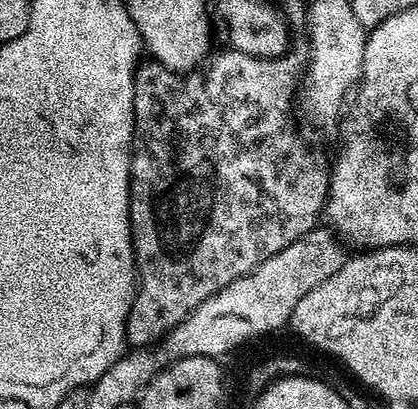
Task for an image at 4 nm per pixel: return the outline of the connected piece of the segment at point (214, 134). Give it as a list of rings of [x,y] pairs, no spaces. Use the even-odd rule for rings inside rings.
[[[233,48],[225,49],[214,59],[211,57],[201,68],[185,76],[165,70],[153,60],[147,61],[147,66],[139,65],[134,75],[132,126],[142,133],[146,150],[150,153],[150,162],[158,173],[158,183],[154,186],[154,218],[158,221],[158,238],[162,241],[162,250],[141,249],[136,256],[140,285],[134,298],[134,307],[130,310],[130,321],[126,323],[126,337],[129,345],[134,348],[146,348],[157,343],[173,326],[183,322],[201,302],[208,300],[213,294],[219,294],[237,278],[251,274],[261,262],[288,248],[288,244],[300,240],[308,231],[315,229],[319,225],[318,217],[321,219],[324,214],[330,192],[331,167],[328,165],[328,158],[326,162],[320,151],[306,146],[305,140],[294,131],[294,97],[299,97],[300,87],[304,82],[304,71],[308,66],[307,55],[287,52],[279,58],[256,58],[253,54],[245,54]]]

